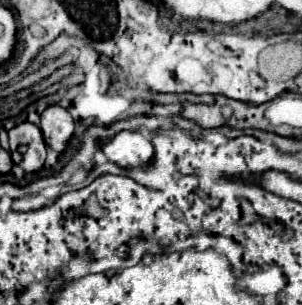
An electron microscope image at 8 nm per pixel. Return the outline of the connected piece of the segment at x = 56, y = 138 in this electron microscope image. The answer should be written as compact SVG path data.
M50 105L40 115L40 131L44 135L46 145L60 153L74 133L74 119L64 107Z

